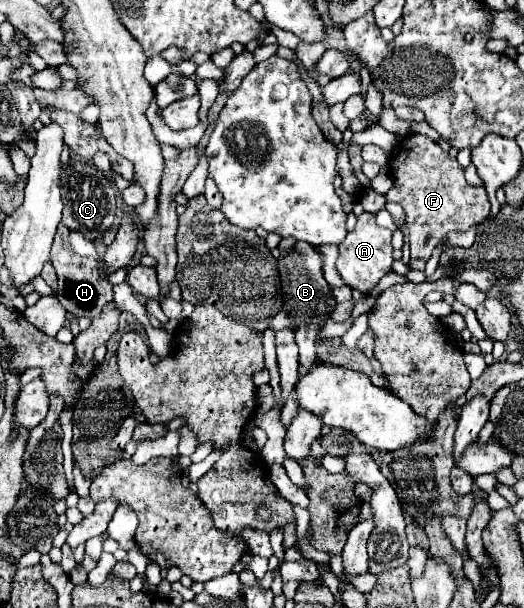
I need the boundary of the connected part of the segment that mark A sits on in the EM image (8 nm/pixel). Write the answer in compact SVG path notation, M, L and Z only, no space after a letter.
M364 212L358 216L356 228L346 234L346 238L338 244L338 258L336 260L336 270L340 278L352 288L362 294L368 294L382 276L386 276L392 270L394 258L392 258L392 230L380 228L376 224L376 216L370 212Z

